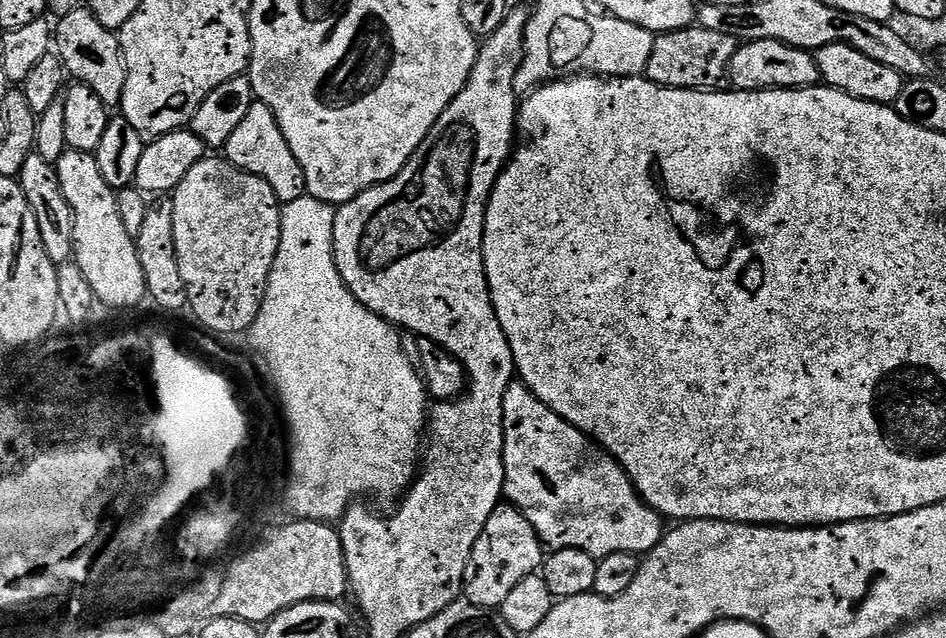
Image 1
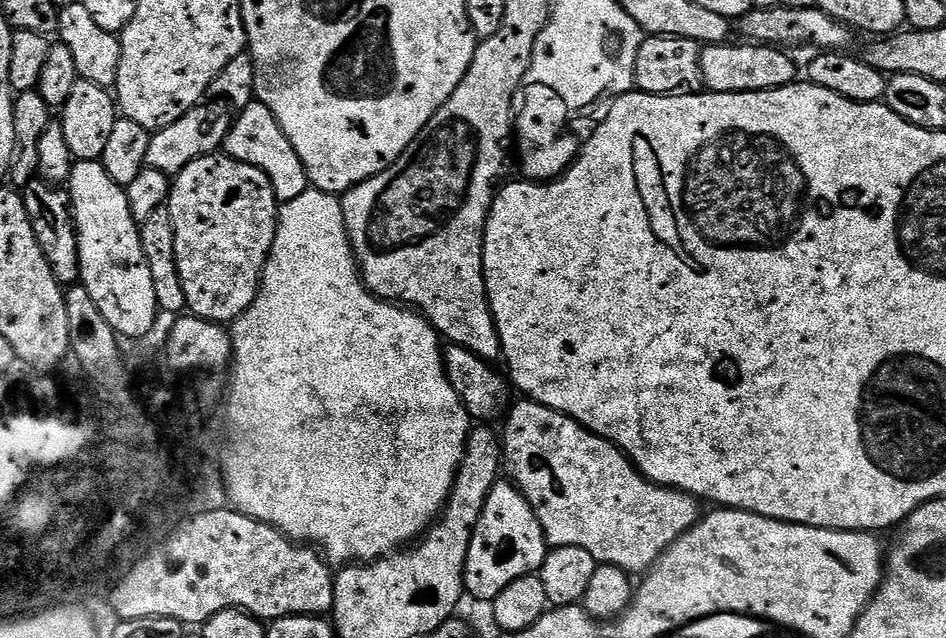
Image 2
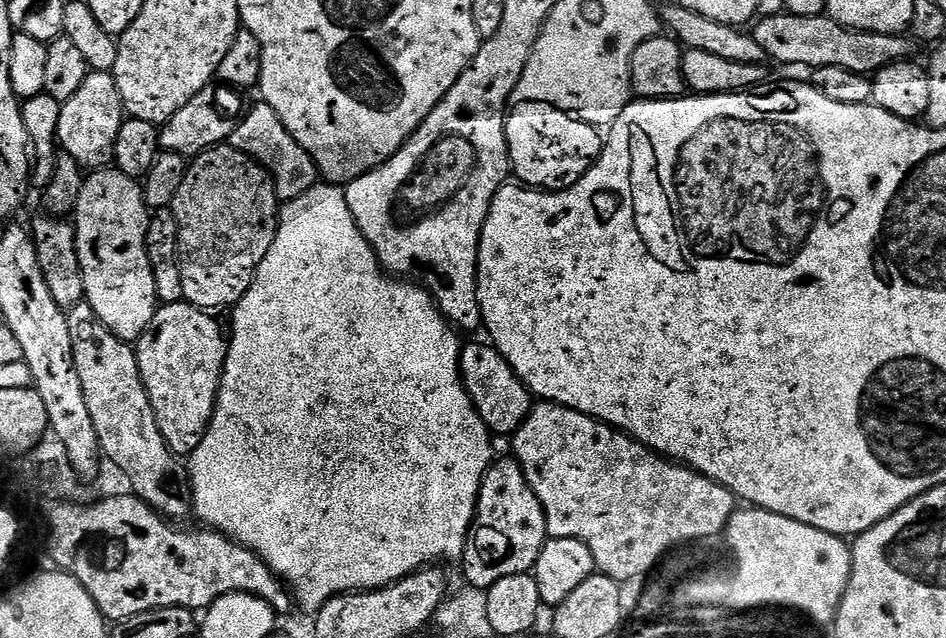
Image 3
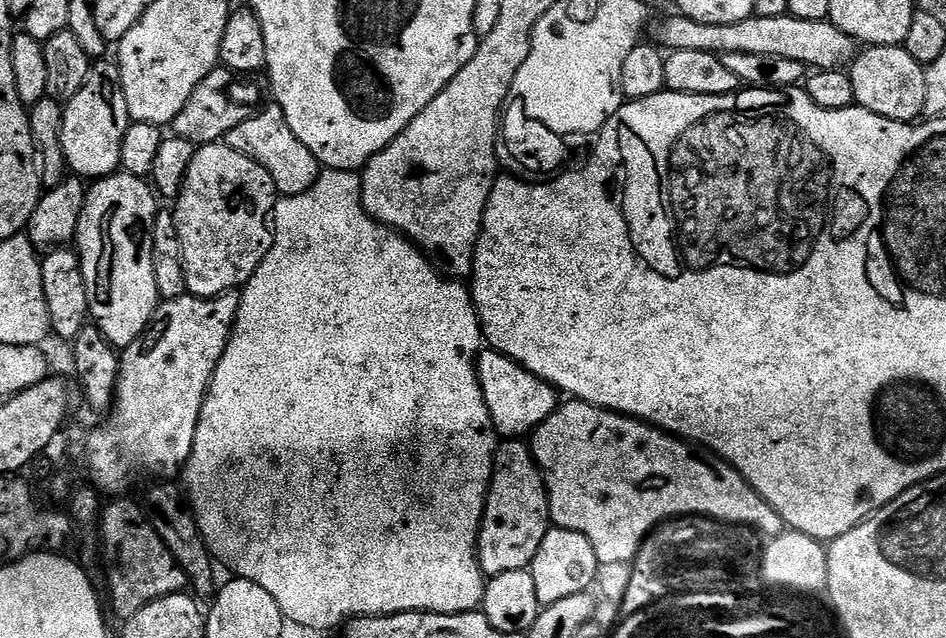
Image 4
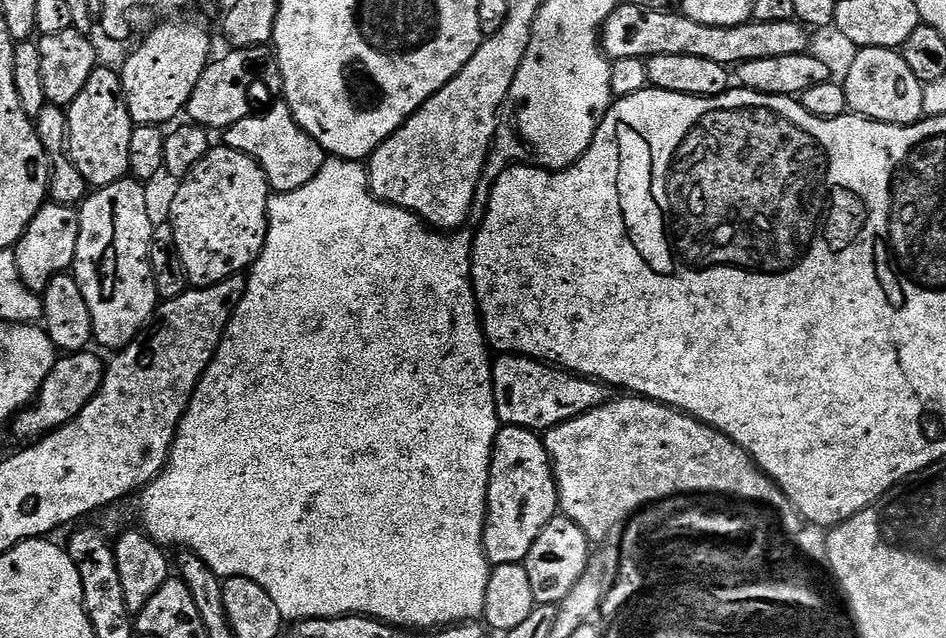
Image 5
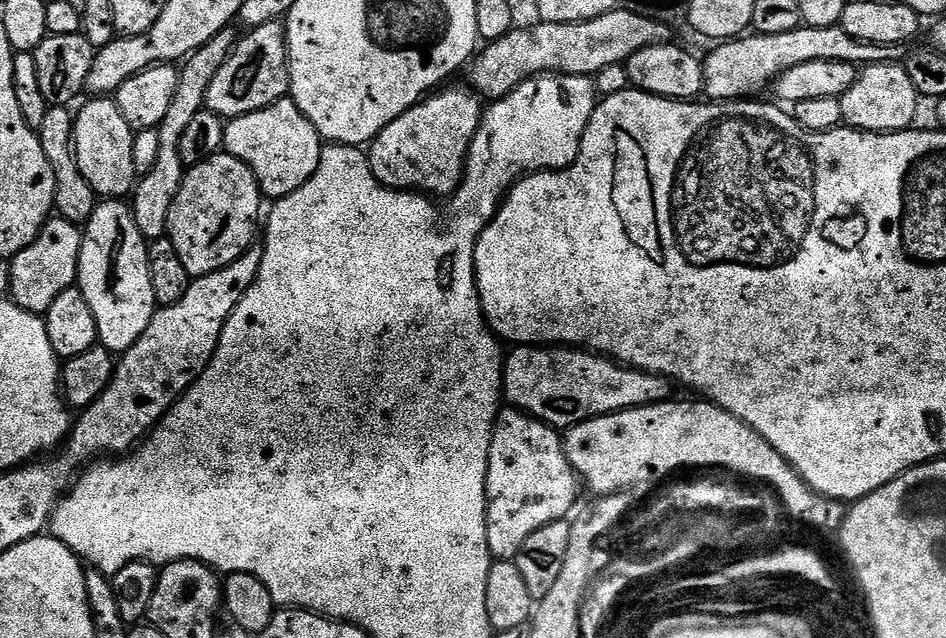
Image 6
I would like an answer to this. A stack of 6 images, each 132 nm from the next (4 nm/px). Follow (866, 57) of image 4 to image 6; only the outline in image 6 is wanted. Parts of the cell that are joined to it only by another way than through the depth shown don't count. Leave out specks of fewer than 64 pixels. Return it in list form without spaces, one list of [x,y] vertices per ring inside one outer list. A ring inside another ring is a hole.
[[[903,63],[870,64],[859,69],[856,83],[839,98],[844,124],[859,132],[902,132],[913,127],[922,97]]]

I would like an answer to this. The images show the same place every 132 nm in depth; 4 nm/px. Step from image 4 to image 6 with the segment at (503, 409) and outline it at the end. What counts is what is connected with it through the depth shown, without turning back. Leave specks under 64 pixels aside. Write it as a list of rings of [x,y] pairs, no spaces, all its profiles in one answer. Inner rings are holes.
[[[516,346],[507,353],[504,361],[504,391],[503,399],[511,407],[519,408],[521,412],[527,412],[528,415],[536,417],[544,424],[550,424],[557,430],[567,430],[575,424],[581,424],[587,420],[593,420],[595,416],[608,416],[611,412],[621,412],[627,408],[641,408],[647,404],[662,404],[669,399],[670,387],[669,381],[662,376],[655,376],[653,372],[643,372],[641,368],[633,368],[627,364],[621,364],[607,356],[599,355],[591,350],[581,350],[576,346]]]

